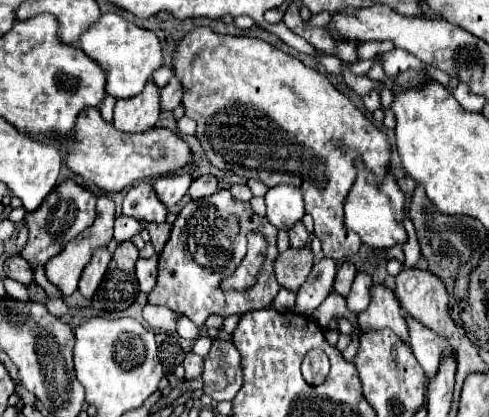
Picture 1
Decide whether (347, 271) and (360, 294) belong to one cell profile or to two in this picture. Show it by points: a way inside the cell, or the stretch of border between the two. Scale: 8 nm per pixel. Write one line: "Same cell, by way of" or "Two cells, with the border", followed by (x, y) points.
Two cells, with the border (346, 297), (348, 297), (348, 294), (350, 293), (352, 287), (352, 282), (354, 281), (356, 274), (358, 274), (359, 272)

